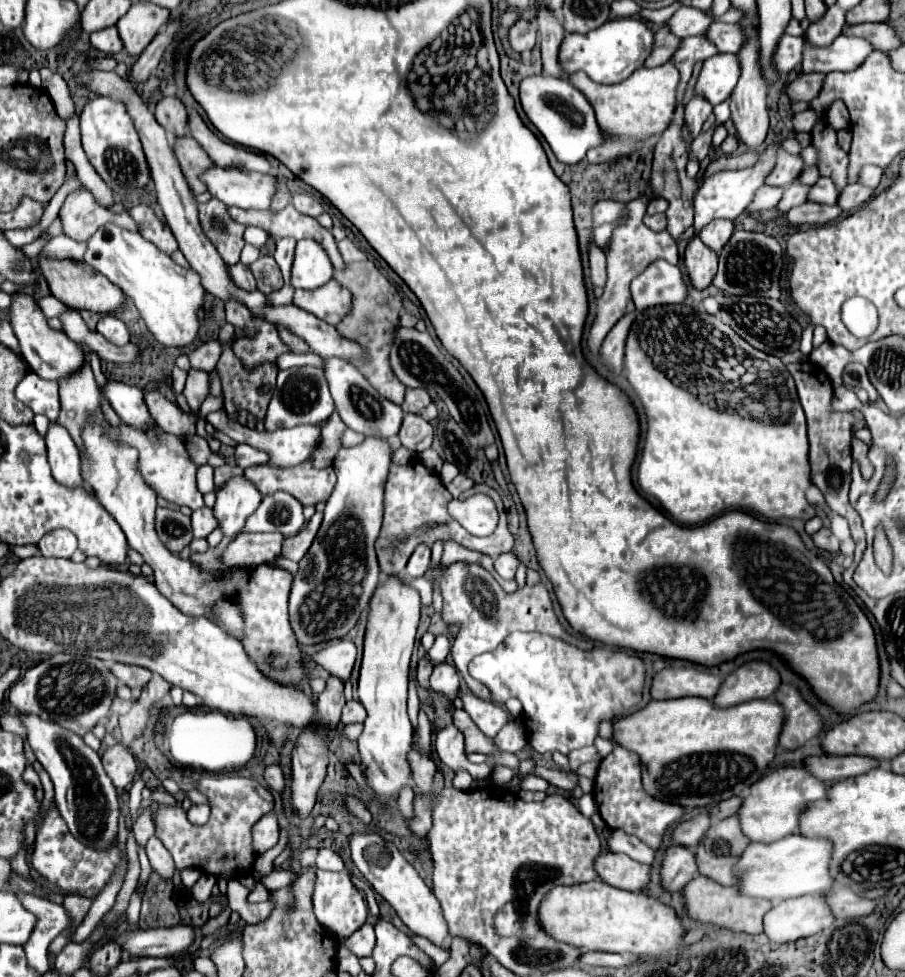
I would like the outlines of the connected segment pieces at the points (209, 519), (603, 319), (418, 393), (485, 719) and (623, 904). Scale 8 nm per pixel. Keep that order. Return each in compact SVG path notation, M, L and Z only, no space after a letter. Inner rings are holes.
M202 506L192 512L192 532L194 538L206 538L214 528L218 526L218 520L212 514L212 508Z
M642 196L642 198L634 199L628 204L620 204L620 202L612 202L612 200L600 200L596 206L594 206L594 220L600 224L606 224L606 222L620 222L622 218L622 212L630 212L628 218L624 222L620 222L610 240L608 240L608 252L606 252L606 258L608 258L608 282L606 282L606 288L604 288L604 294L598 298L598 308L596 308L596 320L590 328L590 336L588 336L588 346L592 352L596 352L602 344L602 340L606 338L606 334L610 332L610 328L622 318L626 316L628 312L634 312L634 302L632 302L632 296L630 296L630 282L642 274L648 264L652 264L654 260L658 258L664 258L668 260L670 264L676 264L678 262L678 248L676 248L676 242L674 238L668 234L668 232L652 232L650 228L644 226L644 222L638 218L638 214L645 211L647 208L648 196Z
M408 388L406 390L406 398L404 398L404 404L402 404L402 410L404 412L412 412L412 414L422 414L424 408L430 404L430 396L424 388Z
M460 696L464 702L464 710L470 714L474 724L490 738L498 734L498 730L510 720L508 712L502 706L492 706L492 702L484 702L478 696Z
M600 880L576 886L554 886L538 906L538 926L556 942L580 950L628 952L652 958L678 952L680 938L684 936L684 928L670 906L640 892L622 892Z

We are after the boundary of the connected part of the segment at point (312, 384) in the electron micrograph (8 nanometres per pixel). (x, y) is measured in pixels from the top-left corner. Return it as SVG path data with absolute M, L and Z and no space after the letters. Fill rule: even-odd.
M300 366L300 368L288 368L278 372L278 386L272 396L268 414L266 414L266 430L276 428L292 428L300 424L316 424L320 420L326 420L334 412L334 400L328 390L328 380L324 376L324 370L314 366Z

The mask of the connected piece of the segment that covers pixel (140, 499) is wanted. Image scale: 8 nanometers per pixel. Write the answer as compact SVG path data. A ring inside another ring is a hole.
M92 424L86 426L84 434L84 448L86 458L82 460L84 480L94 488L98 502L114 516L114 520L124 530L130 548L134 548L144 562L154 570L154 582L156 588L184 614L190 616L208 616L210 604L214 604L218 598L232 598L236 600L244 624L246 624L246 636L242 640L244 650L248 656L256 662L258 670L266 674L268 678L274 678L280 684L300 686L300 682L306 678L306 666L302 660L302 654L298 650L298 642L294 642L294 632L290 630L288 614L286 614L286 598L292 582L292 574L270 564L262 564L256 568L234 568L224 578L210 578L200 568L196 568L190 560L180 558L166 550L162 546L156 528L154 528L154 510L156 510L156 494L142 482L142 476L138 474L138 458L136 450L122 446L114 440L104 438L102 428Z

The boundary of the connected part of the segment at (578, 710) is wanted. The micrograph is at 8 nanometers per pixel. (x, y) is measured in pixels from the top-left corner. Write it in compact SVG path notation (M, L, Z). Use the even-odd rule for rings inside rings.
M514 632L496 650L476 656L470 662L470 676L480 680L490 690L492 700L496 704L506 702L508 698L518 698L522 702L526 738L532 750L536 750L538 754L554 750L570 754L576 748L594 744L594 738L598 736L598 724L602 720L614 720L632 710L640 702L644 684L644 662L636 656L630 656L624 650L608 648L580 650L564 640L546 634Z

